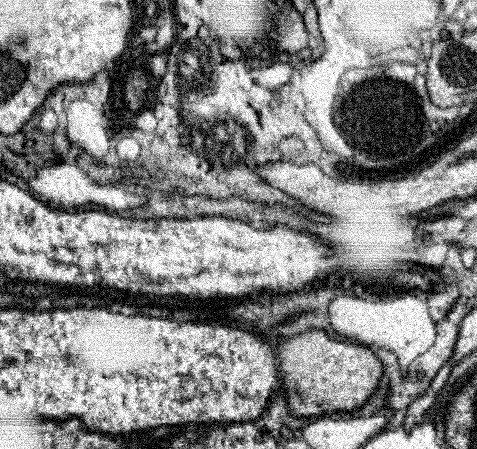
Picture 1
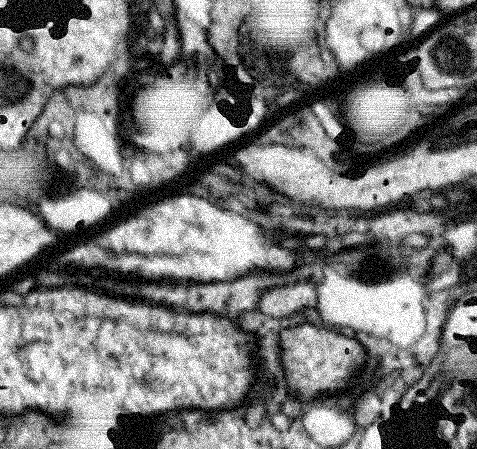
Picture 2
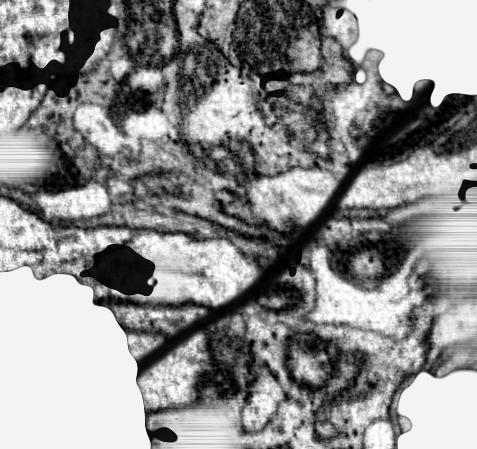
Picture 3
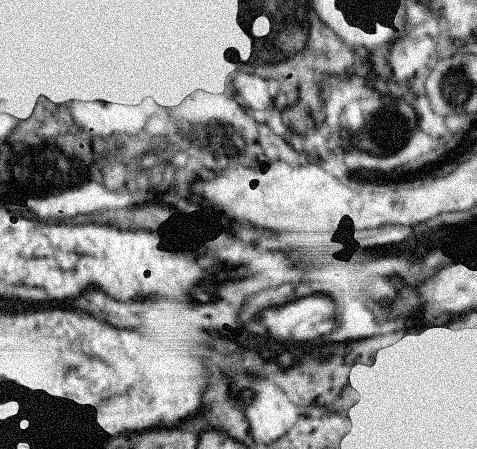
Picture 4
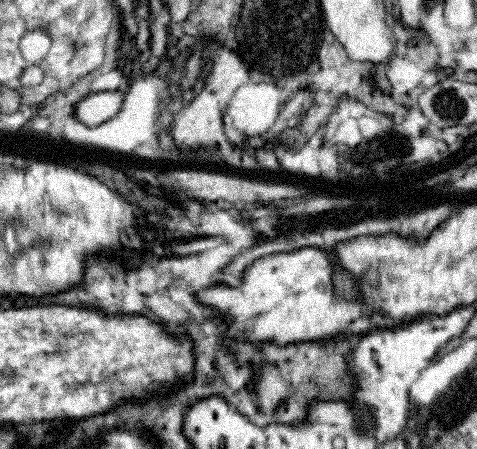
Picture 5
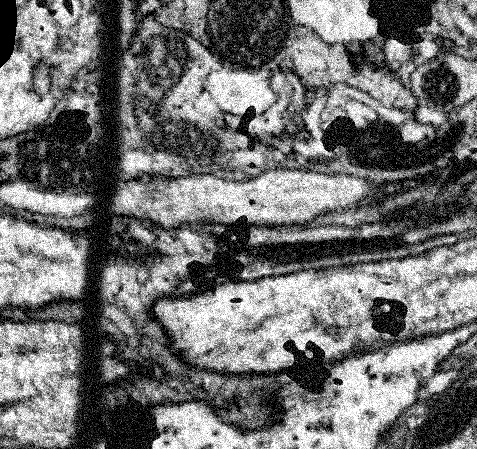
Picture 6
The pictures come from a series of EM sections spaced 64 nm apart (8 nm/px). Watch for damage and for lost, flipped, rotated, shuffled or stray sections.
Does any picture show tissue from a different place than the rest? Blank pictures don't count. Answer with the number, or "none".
none

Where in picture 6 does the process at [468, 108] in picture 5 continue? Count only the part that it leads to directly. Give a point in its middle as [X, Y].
[447, 83]

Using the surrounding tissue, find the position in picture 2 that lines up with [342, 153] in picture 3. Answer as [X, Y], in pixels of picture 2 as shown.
[322, 125]

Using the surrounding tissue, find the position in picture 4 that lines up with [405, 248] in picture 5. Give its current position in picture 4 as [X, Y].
[414, 275]

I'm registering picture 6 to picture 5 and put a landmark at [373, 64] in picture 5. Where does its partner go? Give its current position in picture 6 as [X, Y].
[357, 42]

